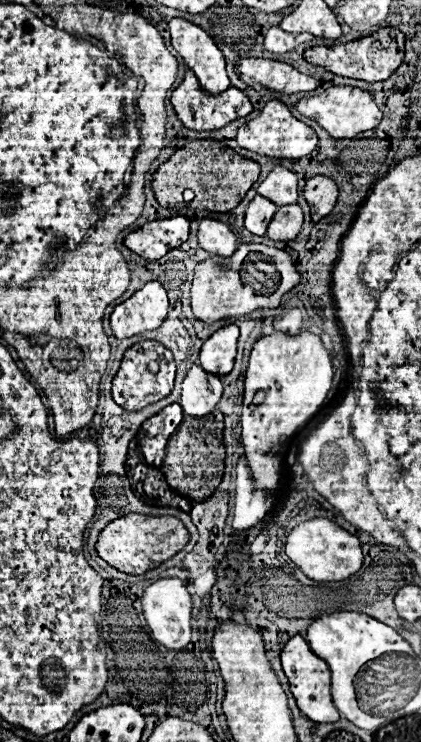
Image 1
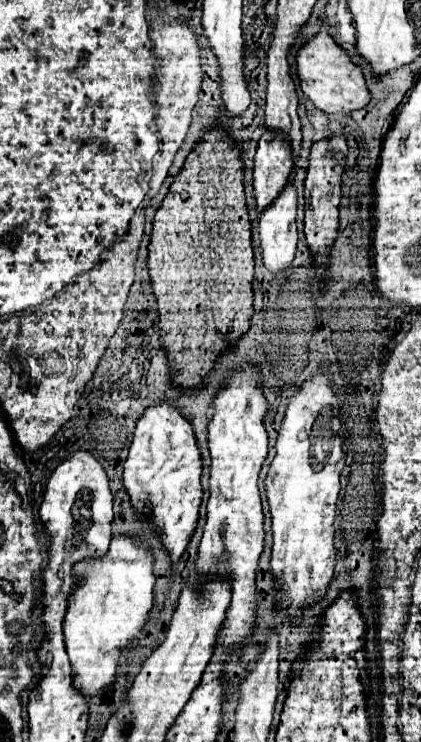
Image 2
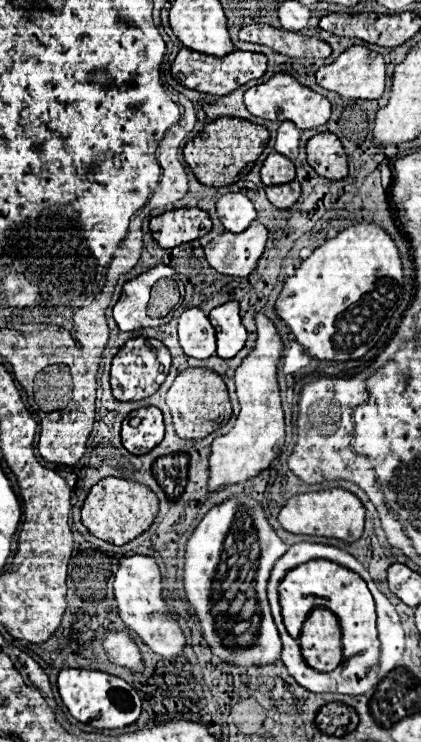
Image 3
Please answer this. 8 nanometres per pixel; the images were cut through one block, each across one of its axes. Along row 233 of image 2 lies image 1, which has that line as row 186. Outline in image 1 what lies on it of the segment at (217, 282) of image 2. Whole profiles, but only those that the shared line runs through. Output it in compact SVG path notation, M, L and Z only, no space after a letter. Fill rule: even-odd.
M194 140L190 144L186 144L184 148L178 148L168 162L164 162L156 172L154 172L154 180L152 180L152 190L156 194L156 200L160 202L160 206L164 208L196 208L196 210L210 210L210 212L230 212L232 208L236 208L240 204L240 200L246 196L246 192L250 190L250 186L258 180L260 174L260 164L244 158L240 154L236 154L232 148L224 146L220 140ZM190 188L194 190L194 200L190 204L186 204L182 200L182 192Z

